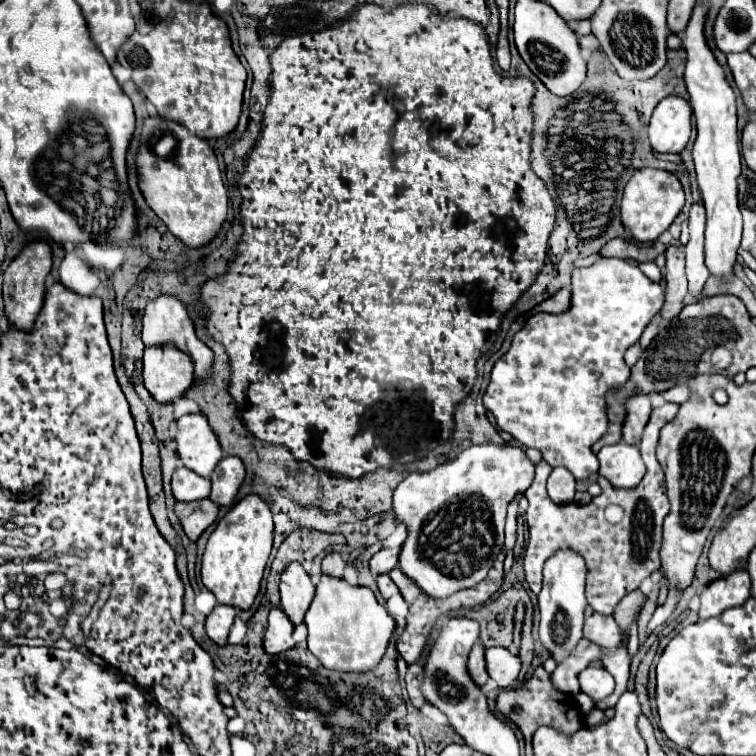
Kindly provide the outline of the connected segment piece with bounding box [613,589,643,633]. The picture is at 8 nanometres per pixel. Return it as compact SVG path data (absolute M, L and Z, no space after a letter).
M637 589L637 591L625 595L625 599L621 599L619 605L615 607L613 617L618 625L623 627L625 633L629 631L629 625L631 625L633 619L635 619L635 611L637 611L641 605L643 605L643 595L641 595L641 591Z

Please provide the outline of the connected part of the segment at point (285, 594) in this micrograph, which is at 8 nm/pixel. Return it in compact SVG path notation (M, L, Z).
M291 563L281 575L281 609L293 625L299 625L313 601L315 587L299 563Z

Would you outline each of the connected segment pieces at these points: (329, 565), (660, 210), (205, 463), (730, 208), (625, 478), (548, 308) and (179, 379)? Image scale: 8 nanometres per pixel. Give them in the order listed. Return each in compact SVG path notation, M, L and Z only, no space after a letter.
M329 553L325 555L323 563L321 563L321 569L323 573L331 575L331 577L343 577L343 569L345 569L345 559L341 553Z
M639 169L633 173L629 183L625 185L625 193L621 199L621 219L623 225L631 229L633 239L647 243L657 241L657 237L669 229L673 219L679 215L685 203L685 193L679 179L661 169Z
M189 413L179 417L175 427L177 453L183 463L201 477L209 477L223 453L213 429L207 423L207 417L203 413Z
M695 3L691 19L685 29L683 49L687 51L685 67L685 87L689 93L689 103L695 115L697 139L693 145L693 161L697 173L697 185L701 201L707 211L707 231L705 231L705 263L713 277L733 277L733 265L737 259L737 247L741 243L743 219L739 215L737 199L737 177L741 173L741 153L737 135L737 105L735 93L725 77L723 67L717 63L705 39L705 19L709 13L709 3Z
M617 443L617 445L607 445L599 453L599 475L603 475L613 487L629 489L641 483L645 477L647 469L645 463L639 455L639 449L635 445L627 443Z
M563 287L551 299L547 299L541 305L537 305L533 309L533 313L553 313L553 315L561 315L561 313L565 313L569 309L571 309L571 287Z
M173 343L145 347L143 379L157 403L171 403L193 385L193 359Z

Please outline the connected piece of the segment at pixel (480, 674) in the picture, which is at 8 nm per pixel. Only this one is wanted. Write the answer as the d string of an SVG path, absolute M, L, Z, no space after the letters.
M481 641L475 643L471 655L469 655L469 675L475 679L475 683L481 687L487 681L487 667L485 667L485 647Z

